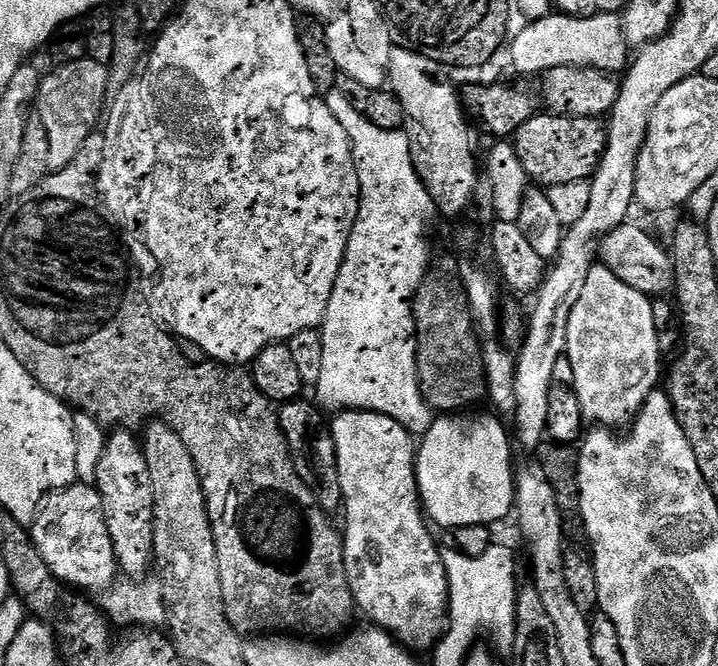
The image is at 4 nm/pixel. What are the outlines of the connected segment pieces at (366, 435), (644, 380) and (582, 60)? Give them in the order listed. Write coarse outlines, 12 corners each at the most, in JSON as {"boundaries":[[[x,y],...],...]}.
{"boundaries":[[[394,418],[330,427],[357,609],[405,648],[448,630],[448,571]],[[595,266],[567,353],[585,421],[631,425],[662,380],[653,301]],[[553,14],[512,44],[524,76],[558,66],[620,74],[623,19]]]}

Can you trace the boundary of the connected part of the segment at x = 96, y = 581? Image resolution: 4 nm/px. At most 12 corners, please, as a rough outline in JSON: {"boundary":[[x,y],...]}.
{"boundary":[[91,483],[49,492],[32,541],[61,581],[117,581],[104,499]]}

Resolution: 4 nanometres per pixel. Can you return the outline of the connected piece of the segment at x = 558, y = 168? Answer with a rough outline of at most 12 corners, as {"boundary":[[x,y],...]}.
{"boundary":[[537,114],[514,143],[529,181],[591,181],[597,118]]}

